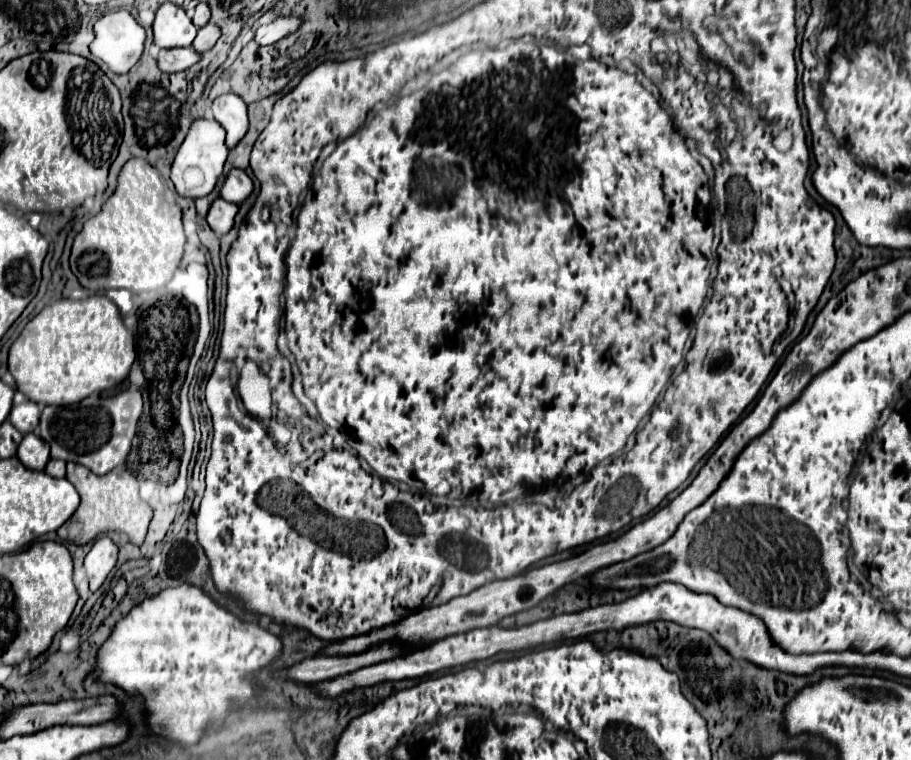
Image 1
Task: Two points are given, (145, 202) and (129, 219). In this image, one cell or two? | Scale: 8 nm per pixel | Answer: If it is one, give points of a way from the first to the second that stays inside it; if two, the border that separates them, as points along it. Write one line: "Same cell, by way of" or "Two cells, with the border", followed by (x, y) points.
Same cell, by way of (137, 210)

